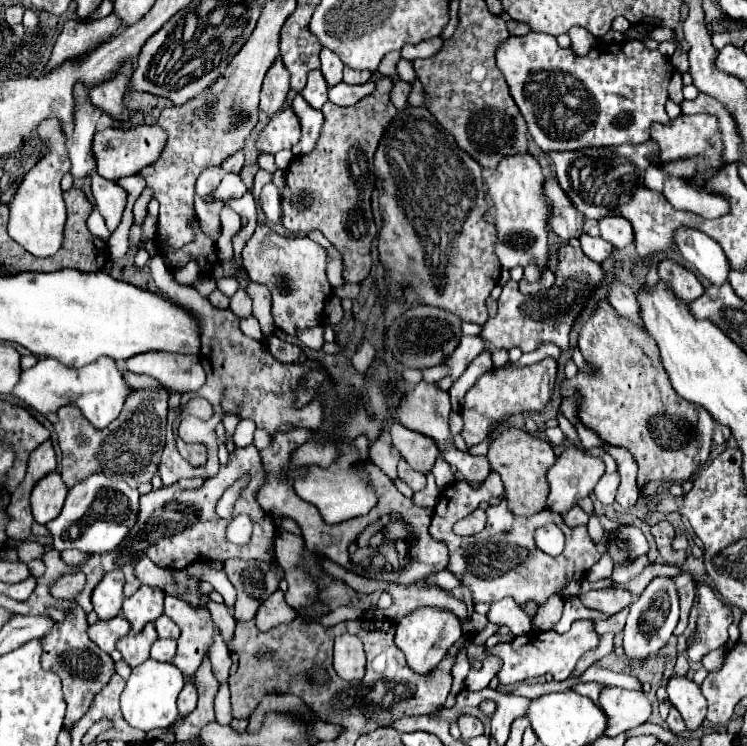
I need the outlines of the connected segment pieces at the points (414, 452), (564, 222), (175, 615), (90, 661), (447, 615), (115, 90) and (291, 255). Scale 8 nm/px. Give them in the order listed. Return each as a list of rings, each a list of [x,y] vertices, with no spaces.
[[[400,422],[392,424],[390,436],[392,436],[394,448],[408,460],[408,464],[414,470],[420,470],[422,474],[432,470],[432,466],[438,458],[438,446],[430,436],[410,430],[410,428],[402,426]]]
[[[556,174],[544,180],[544,196],[552,204],[552,214],[548,218],[548,230],[560,236],[562,242],[570,238],[578,238],[584,230],[584,214],[576,210],[576,206],[570,202],[568,194],[560,188]]]
[[[166,596],[164,604],[164,614],[170,616],[182,630],[177,640],[174,665],[184,676],[194,678],[202,662],[208,660],[212,640],[216,634],[220,634],[220,630],[216,628],[210,610],[204,606],[192,606],[174,596]]]
[[[72,606],[66,620],[60,622],[58,626],[54,626],[54,630],[50,634],[46,634],[46,638],[42,638],[44,644],[44,652],[42,652],[42,668],[46,672],[54,672],[60,676],[62,680],[62,690],[64,690],[64,700],[68,704],[66,710],[66,718],[64,718],[64,728],[72,728],[92,706],[98,690],[102,690],[114,670],[114,660],[98,650],[98,646],[88,638],[88,622],[86,622],[86,612],[80,606]]]
[[[422,608],[422,610],[414,610],[412,614],[404,616],[398,622],[394,642],[404,652],[406,664],[410,666],[410,670],[420,676],[426,676],[436,670],[436,666],[448,656],[450,648],[460,638],[462,638],[462,626],[460,626],[460,620],[454,618],[452,612],[438,610],[438,608]]]
[[[126,62],[128,66],[118,74],[118,78],[112,78],[110,82],[104,82],[102,86],[94,86],[90,90],[90,102],[106,112],[112,120],[116,122],[126,122],[130,120],[130,108],[126,106],[126,96],[130,88],[130,78],[132,78],[132,64]]]
[[[258,226],[242,250],[242,262],[254,282],[270,288],[274,324],[288,336],[296,338],[300,330],[314,328],[324,322],[324,306],[332,294],[332,286],[326,276],[328,252],[322,246],[310,238],[284,238],[274,230],[268,230],[268,226]]]

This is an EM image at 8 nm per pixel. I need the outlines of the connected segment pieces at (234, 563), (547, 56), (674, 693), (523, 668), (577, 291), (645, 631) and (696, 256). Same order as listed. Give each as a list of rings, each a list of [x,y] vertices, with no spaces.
[[[226,560],[224,570],[234,584],[238,598],[234,604],[236,620],[252,620],[262,602],[278,590],[282,570],[278,564],[266,566],[258,560]]]
[[[526,34],[526,36],[512,36],[508,38],[498,54],[496,54],[496,60],[498,60],[498,68],[500,72],[504,74],[508,86],[510,86],[510,94],[514,98],[514,102],[518,104],[524,120],[528,122],[528,130],[532,134],[532,138],[536,140],[536,144],[544,150],[544,152],[566,152],[566,150],[584,150],[584,148],[606,148],[606,146],[620,146],[620,144],[644,144],[650,140],[650,126],[654,122],[658,124],[668,124],[670,118],[666,114],[666,100],[668,100],[668,92],[666,92],[666,86],[670,82],[670,76],[674,72],[672,64],[668,62],[666,56],[662,56],[658,50],[648,50],[640,40],[628,40],[628,42],[622,42],[620,48],[618,44],[598,44],[594,46],[586,56],[576,56],[570,48],[560,48],[556,38],[550,36],[550,34]]]
[[[670,676],[666,684],[670,702],[680,710],[686,720],[686,728],[698,728],[706,718],[706,698],[702,698],[700,686],[688,676]]]
[[[576,620],[572,624],[572,628],[566,634],[558,634],[554,630],[550,632],[530,632],[530,634],[522,634],[516,636],[512,642],[502,642],[496,644],[492,648],[486,648],[486,656],[498,656],[502,660],[502,666],[496,674],[496,678],[500,680],[500,684],[518,684],[526,678],[536,678],[542,674],[552,674],[556,680],[566,680],[572,676],[578,660],[598,648],[600,642],[600,634],[596,634],[594,628],[594,620]]]
[[[562,244],[558,250],[558,268],[556,282],[550,290],[540,290],[536,294],[522,294],[518,282],[508,280],[498,298],[498,314],[488,318],[484,324],[482,336],[486,338],[486,350],[494,348],[514,348],[518,346],[522,352],[534,352],[542,344],[556,344],[562,352],[570,350],[570,330],[576,316],[582,314],[586,302],[594,296],[596,288],[604,282],[602,264],[592,262],[582,248],[572,248],[570,244]]]
[[[654,578],[636,602],[630,604],[630,614],[624,628],[624,656],[630,666],[658,654],[670,640],[678,624],[678,592],[672,578]]]
[[[680,228],[674,234],[680,254],[714,286],[728,282],[730,262],[718,242],[694,228]]]

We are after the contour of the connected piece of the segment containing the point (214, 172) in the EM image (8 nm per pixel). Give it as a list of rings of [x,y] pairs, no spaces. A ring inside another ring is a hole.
[[[212,166],[208,170],[204,170],[196,182],[196,194],[202,196],[204,200],[206,198],[214,198],[214,190],[218,188],[222,180],[222,170],[218,166]]]

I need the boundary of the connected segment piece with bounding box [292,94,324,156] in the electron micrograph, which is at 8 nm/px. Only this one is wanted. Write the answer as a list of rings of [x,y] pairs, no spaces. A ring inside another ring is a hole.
[[[302,94],[294,96],[292,110],[298,114],[298,118],[302,122],[302,138],[292,148],[292,152],[296,156],[301,156],[311,152],[316,146],[322,126],[324,126],[324,114],[320,110],[314,110],[310,104],[306,104]]]

